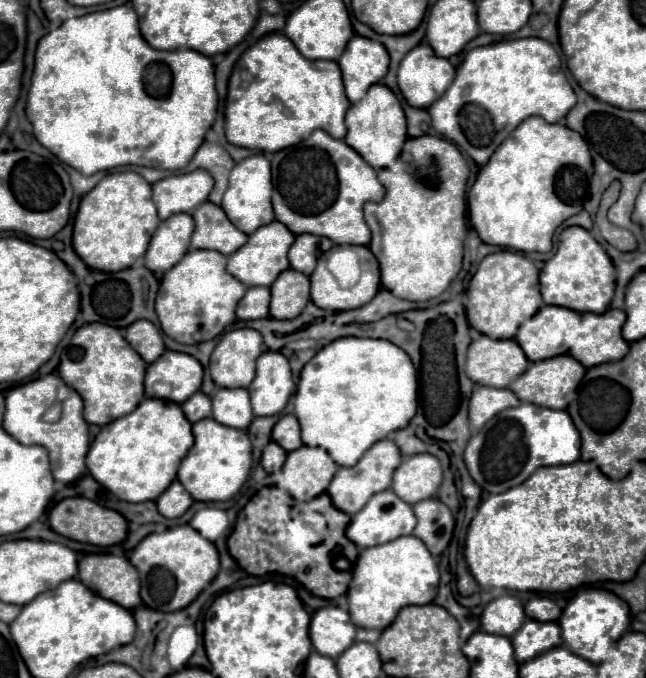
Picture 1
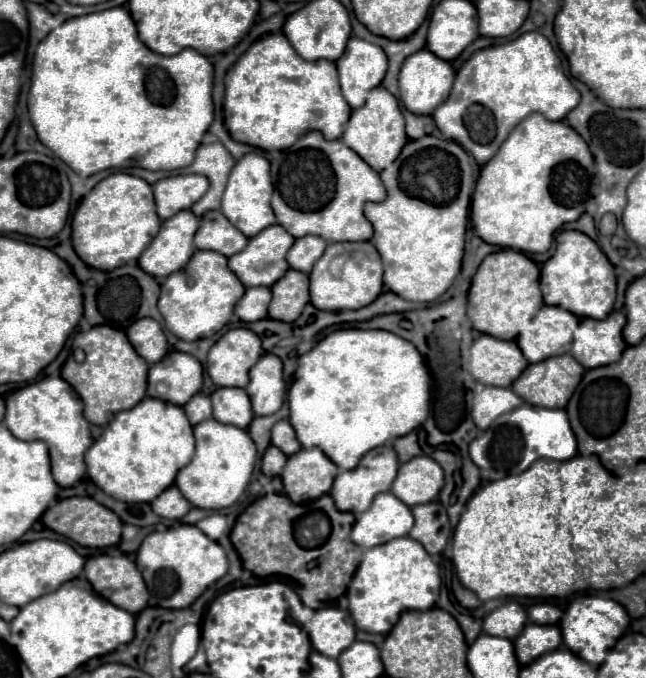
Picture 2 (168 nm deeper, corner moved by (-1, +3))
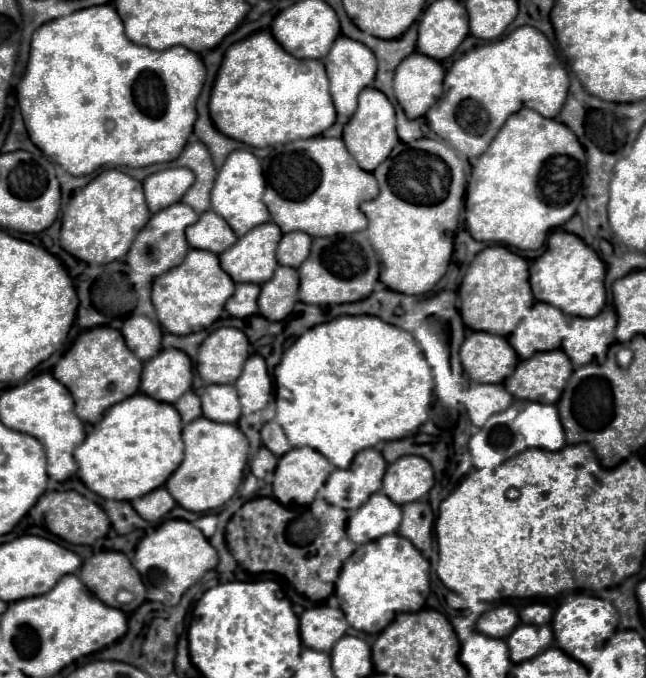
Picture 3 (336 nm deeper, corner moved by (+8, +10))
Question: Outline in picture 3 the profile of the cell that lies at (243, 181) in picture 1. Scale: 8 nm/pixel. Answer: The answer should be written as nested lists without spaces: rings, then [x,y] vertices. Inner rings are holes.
[[[235,150],[221,166],[217,174],[217,182],[213,184],[211,210],[221,214],[221,218],[229,222],[229,226],[235,230],[237,236],[243,236],[251,228],[269,220],[267,206],[263,204],[263,192],[265,192],[265,178],[259,160],[247,150]]]

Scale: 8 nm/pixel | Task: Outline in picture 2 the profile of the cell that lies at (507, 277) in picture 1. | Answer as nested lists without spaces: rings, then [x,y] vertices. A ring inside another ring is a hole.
[[[502,249],[490,253],[478,267],[468,293],[468,319],[474,319],[474,329],[496,339],[514,341],[520,333],[520,325],[532,319],[544,305],[538,289],[540,269],[524,253],[514,249]]]

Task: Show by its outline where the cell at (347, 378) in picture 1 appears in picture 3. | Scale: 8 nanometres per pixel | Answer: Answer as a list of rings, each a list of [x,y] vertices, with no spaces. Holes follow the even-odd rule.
[[[341,316],[341,318],[331,320],[331,322],[317,324],[317,326],[313,326],[311,330],[307,330],[303,336],[299,336],[299,338],[293,342],[293,346],[289,346],[289,348],[285,350],[285,354],[283,354],[281,362],[279,362],[279,366],[277,366],[275,372],[273,372],[273,374],[275,374],[275,384],[277,384],[277,386],[285,386],[285,388],[291,390],[291,394],[293,394],[291,400],[285,400],[285,398],[277,398],[277,400],[275,400],[275,404],[277,404],[277,416],[275,416],[275,420],[277,420],[277,424],[285,430],[285,434],[287,434],[289,442],[291,442],[291,446],[299,446],[299,448],[301,448],[301,446],[311,446],[311,448],[315,448],[317,452],[325,454],[325,458],[329,458],[329,462],[333,462],[335,468],[347,468],[347,466],[351,464],[353,456],[355,456],[359,450],[373,448],[373,446],[377,446],[379,442],[405,438],[405,436],[413,434],[413,432],[427,420],[433,390],[431,390],[431,386],[429,386],[429,382],[427,382],[429,378],[427,378],[427,374],[425,374],[425,368],[429,368],[429,366],[425,366],[425,360],[421,362],[421,350],[419,350],[415,338],[413,338],[409,332],[405,332],[405,330],[401,330],[401,328],[397,328],[397,326],[379,320],[377,316]]]

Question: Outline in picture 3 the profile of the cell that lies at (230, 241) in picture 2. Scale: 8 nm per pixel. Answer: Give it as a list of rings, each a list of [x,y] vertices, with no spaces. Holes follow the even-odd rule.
[[[207,210],[199,216],[199,220],[193,226],[189,226],[187,242],[191,244],[191,248],[221,254],[223,250],[233,246],[233,242],[237,242],[237,236],[219,214]]]

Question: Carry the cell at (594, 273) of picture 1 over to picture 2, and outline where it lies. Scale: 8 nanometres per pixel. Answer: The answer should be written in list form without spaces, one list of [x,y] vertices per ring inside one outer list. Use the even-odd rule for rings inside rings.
[[[562,231],[556,237],[556,253],[542,265],[540,291],[546,305],[562,307],[578,317],[608,317],[616,299],[614,267],[600,247],[580,231]]]

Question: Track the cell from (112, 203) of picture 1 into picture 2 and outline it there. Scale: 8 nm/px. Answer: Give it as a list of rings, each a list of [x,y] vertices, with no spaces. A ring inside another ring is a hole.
[[[116,171],[102,179],[78,205],[72,217],[72,245],[88,267],[112,271],[138,259],[158,229],[160,217],[154,209],[152,187],[140,177]]]

